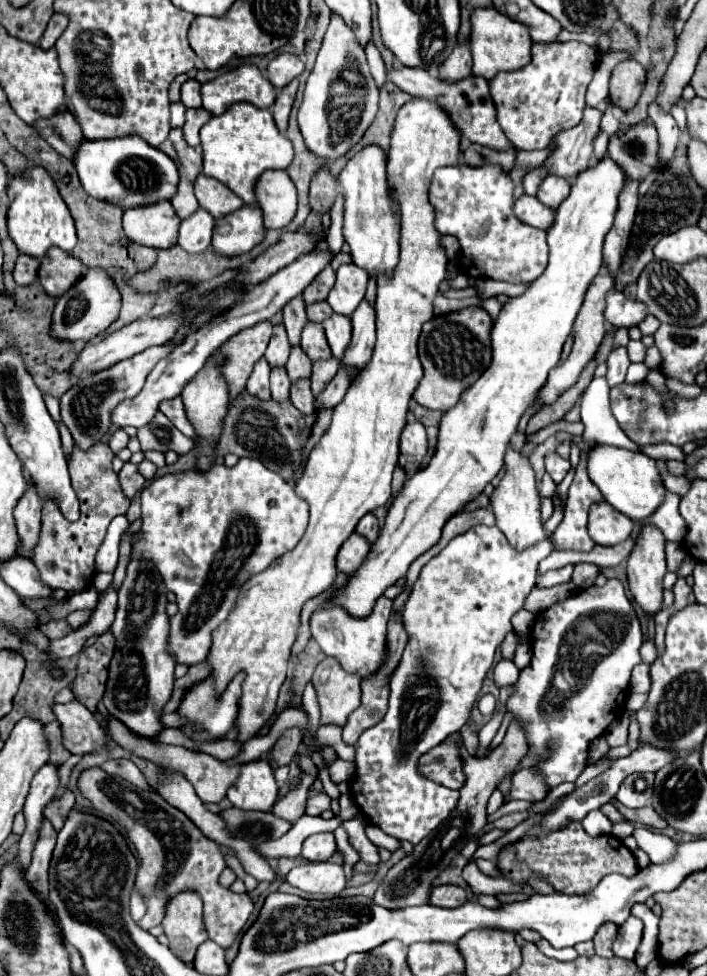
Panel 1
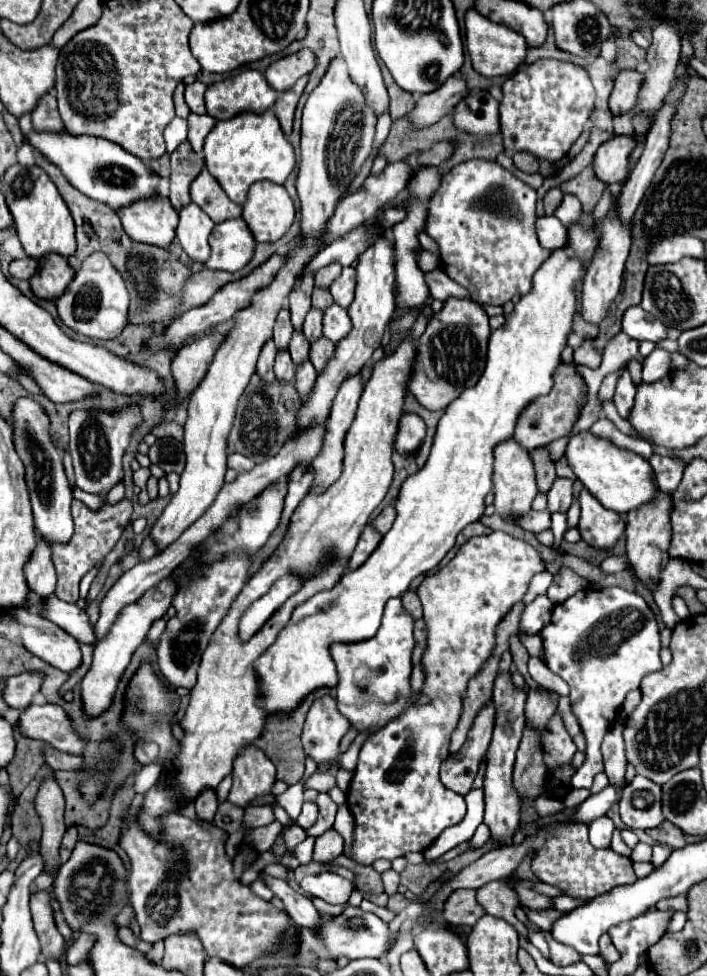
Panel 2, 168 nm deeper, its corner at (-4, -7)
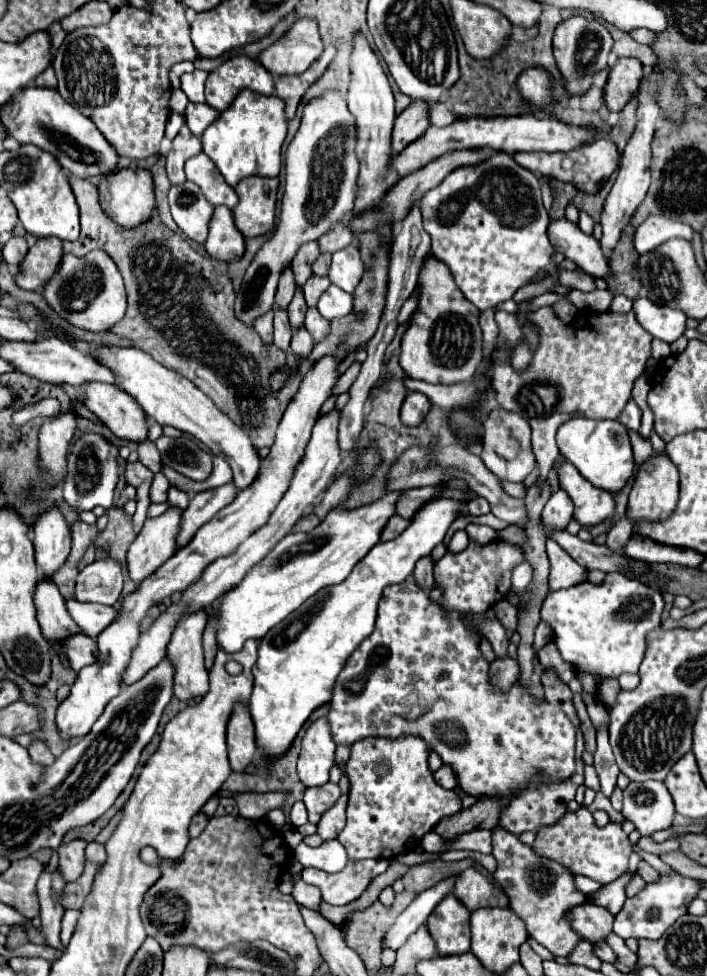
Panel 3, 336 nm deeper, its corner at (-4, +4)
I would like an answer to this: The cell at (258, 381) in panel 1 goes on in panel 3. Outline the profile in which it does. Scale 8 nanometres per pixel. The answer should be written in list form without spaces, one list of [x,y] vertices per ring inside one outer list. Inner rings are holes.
[[[268,311],[266,315],[262,315],[258,319],[258,323],[254,325],[254,329],[258,331],[258,335],[262,337],[264,343],[272,343],[272,319],[274,319],[274,313]]]

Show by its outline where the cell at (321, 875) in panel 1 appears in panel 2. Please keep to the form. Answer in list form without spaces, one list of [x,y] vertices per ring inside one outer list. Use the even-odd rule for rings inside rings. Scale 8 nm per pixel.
[[[322,872],[316,876],[304,876],[300,888],[316,898],[322,898],[328,904],[346,904],[354,890],[354,884],[338,874]]]

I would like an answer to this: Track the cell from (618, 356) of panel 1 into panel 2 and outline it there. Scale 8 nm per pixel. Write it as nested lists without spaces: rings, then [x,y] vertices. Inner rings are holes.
[[[624,372],[618,380],[616,394],[614,394],[614,406],[624,420],[628,420],[628,416],[630,416],[630,406],[634,406],[634,396],[636,396],[636,388],[630,380],[630,374]]]

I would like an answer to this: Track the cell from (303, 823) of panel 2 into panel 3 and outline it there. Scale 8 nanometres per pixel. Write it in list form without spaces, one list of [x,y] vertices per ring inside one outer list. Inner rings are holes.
[[[296,801],[290,809],[290,819],[292,819],[292,825],[294,827],[300,827],[304,823],[308,823],[308,815],[306,815],[306,805],[304,801]]]

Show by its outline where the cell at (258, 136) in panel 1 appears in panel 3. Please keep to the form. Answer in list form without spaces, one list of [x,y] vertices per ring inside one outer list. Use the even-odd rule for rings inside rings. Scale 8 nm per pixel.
[[[240,91],[238,99],[220,113],[220,117],[202,133],[202,151],[214,161],[224,181],[236,187],[238,181],[250,175],[278,177],[282,169],[282,145],[286,139],[284,103],[276,95],[264,97],[254,91]]]

